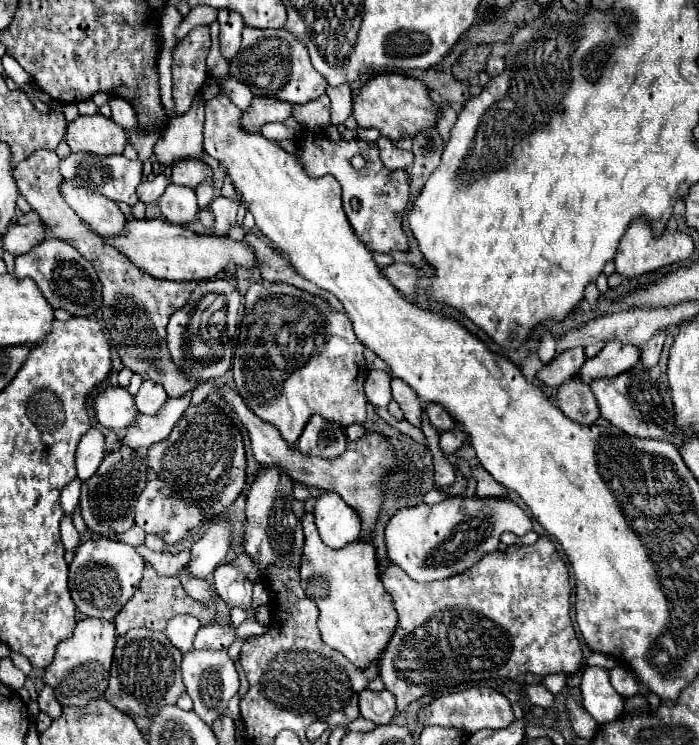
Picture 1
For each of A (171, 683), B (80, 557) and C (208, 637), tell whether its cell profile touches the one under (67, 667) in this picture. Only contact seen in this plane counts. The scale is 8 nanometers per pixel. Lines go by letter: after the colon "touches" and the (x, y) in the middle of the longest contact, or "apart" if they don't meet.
A: touches (110, 665)
B: touches (96, 617)
C: apart

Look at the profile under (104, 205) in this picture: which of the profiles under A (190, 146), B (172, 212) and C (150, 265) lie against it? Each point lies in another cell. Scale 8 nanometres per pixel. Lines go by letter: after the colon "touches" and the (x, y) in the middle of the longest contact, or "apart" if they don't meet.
A: apart
B: apart
C: touches (120, 233)

